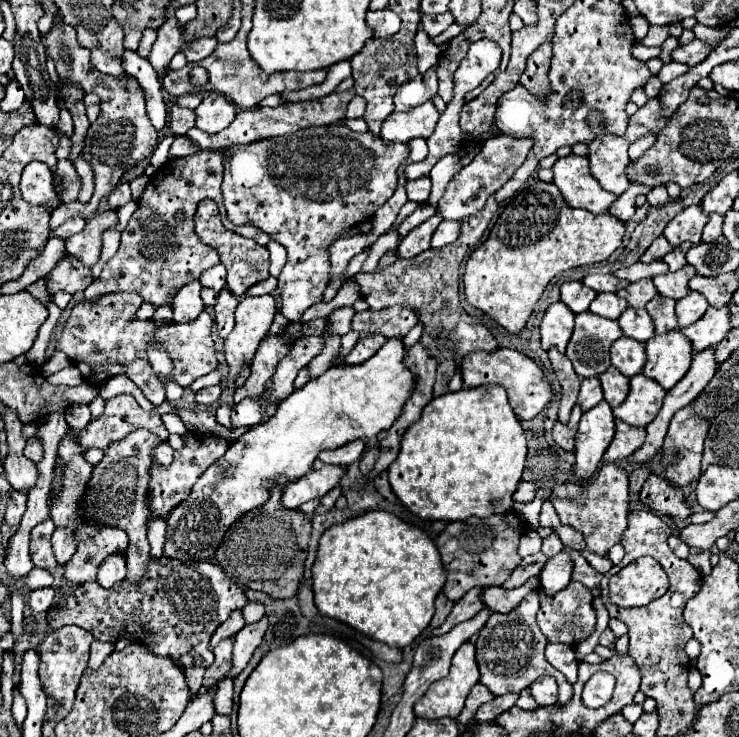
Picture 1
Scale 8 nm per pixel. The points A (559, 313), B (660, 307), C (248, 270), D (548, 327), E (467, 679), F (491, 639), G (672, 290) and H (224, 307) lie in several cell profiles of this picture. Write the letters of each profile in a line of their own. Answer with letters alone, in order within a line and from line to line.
A D
B
C
E
F
G
H

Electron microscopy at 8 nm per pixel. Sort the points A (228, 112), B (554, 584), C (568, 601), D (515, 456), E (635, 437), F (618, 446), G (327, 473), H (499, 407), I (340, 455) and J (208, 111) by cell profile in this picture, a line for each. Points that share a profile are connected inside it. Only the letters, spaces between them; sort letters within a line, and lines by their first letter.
A J
B
C
D H
E F
G
I

